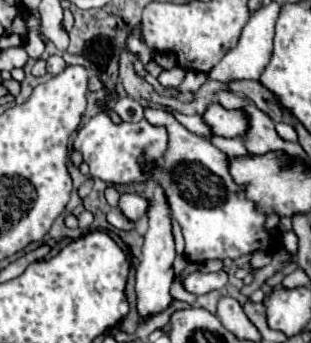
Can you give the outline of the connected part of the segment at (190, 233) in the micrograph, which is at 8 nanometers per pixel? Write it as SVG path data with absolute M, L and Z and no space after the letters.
M147 108L145 120L153 126L167 128L169 134L161 162L141 162L141 168L149 172L149 182L159 184L167 196L171 216L179 222L183 232L185 258L193 264L201 264L211 258L237 258L255 250L271 252L271 248L275 248L275 238L263 228L265 216L255 212L255 206L231 180L227 172L227 154L209 140L189 132L169 112Z

